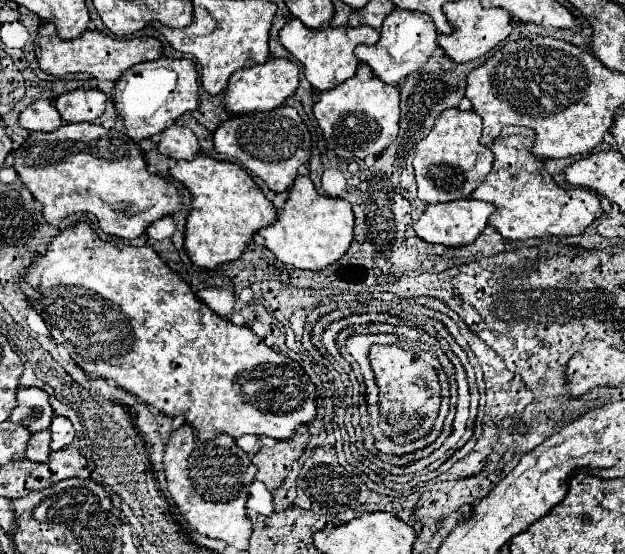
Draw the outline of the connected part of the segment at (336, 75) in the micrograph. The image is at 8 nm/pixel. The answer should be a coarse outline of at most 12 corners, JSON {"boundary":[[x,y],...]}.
{"boundary":[[298,18],[280,30],[282,46],[320,92],[354,76],[358,44],[378,32],[310,30]]}

